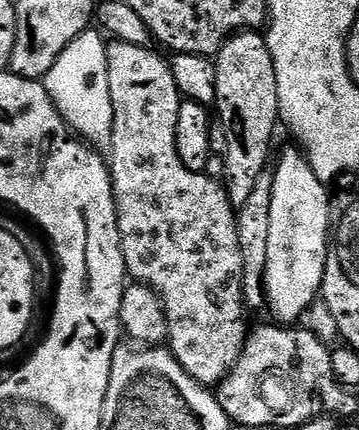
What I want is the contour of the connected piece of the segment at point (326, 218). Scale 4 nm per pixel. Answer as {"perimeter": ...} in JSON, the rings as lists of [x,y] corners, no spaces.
{"perimeter":[[[301,150],[283,153],[270,187],[270,224],[266,227],[266,299],[279,324],[301,320],[319,298],[330,244],[332,195],[326,191],[327,184],[316,177]]]}

